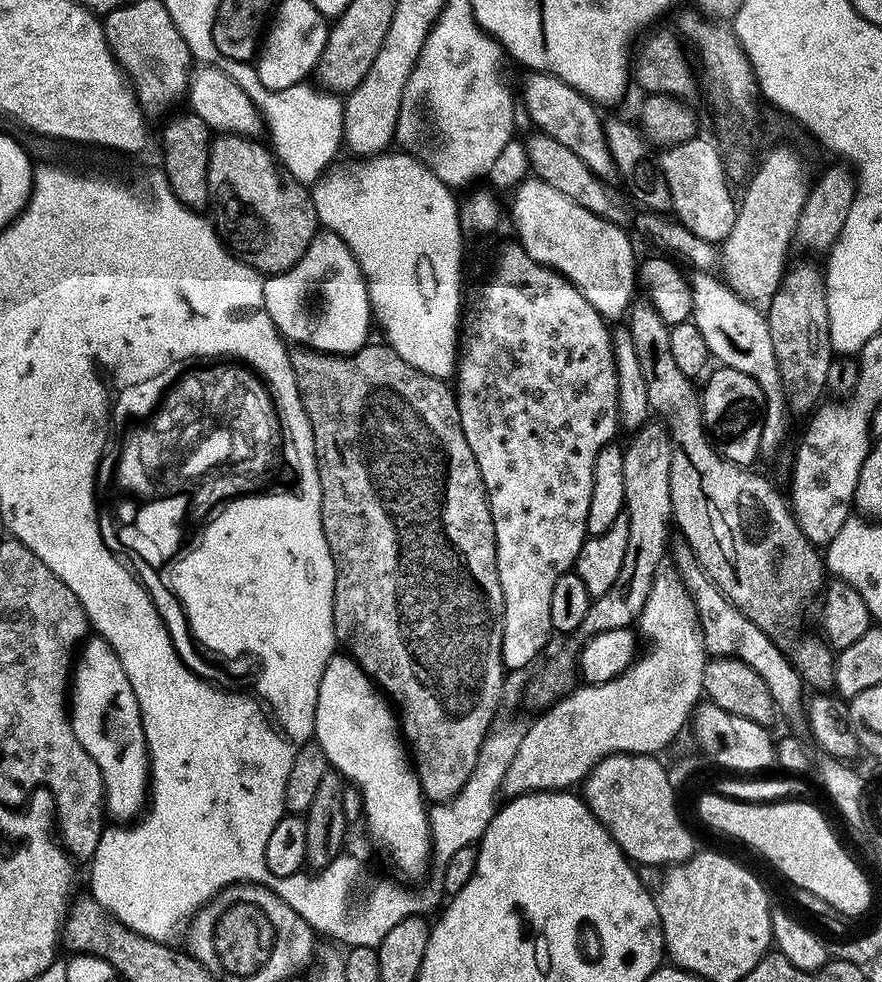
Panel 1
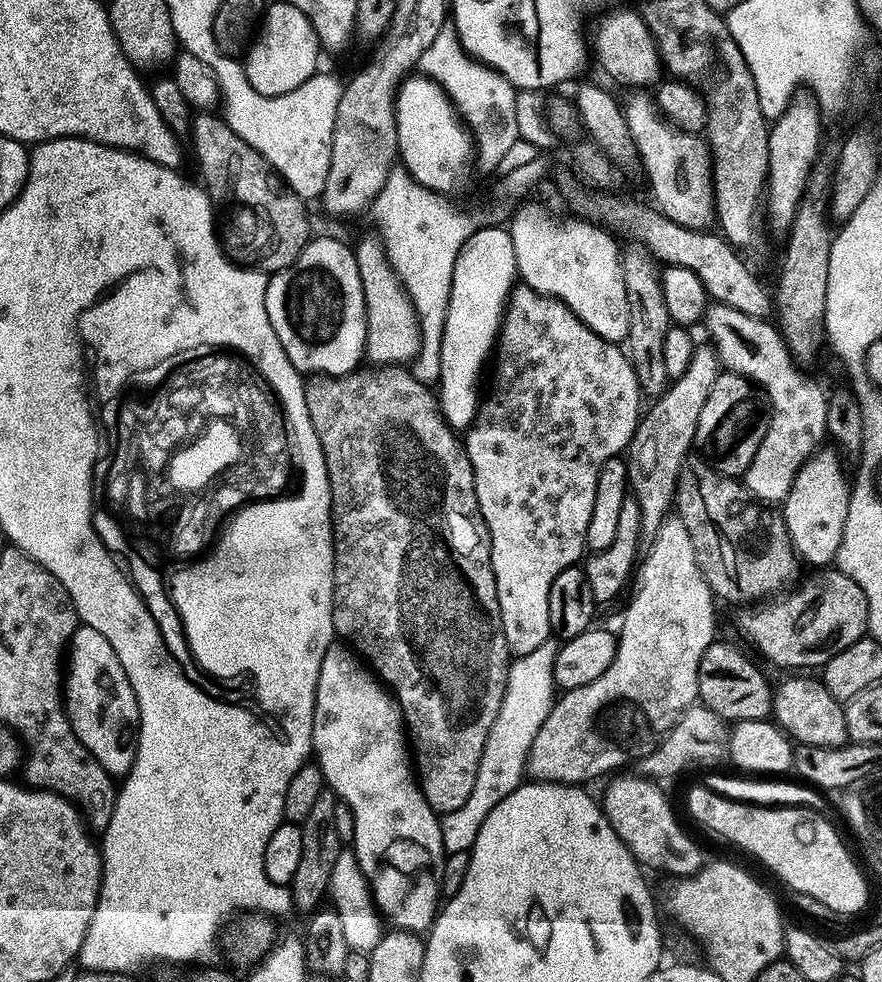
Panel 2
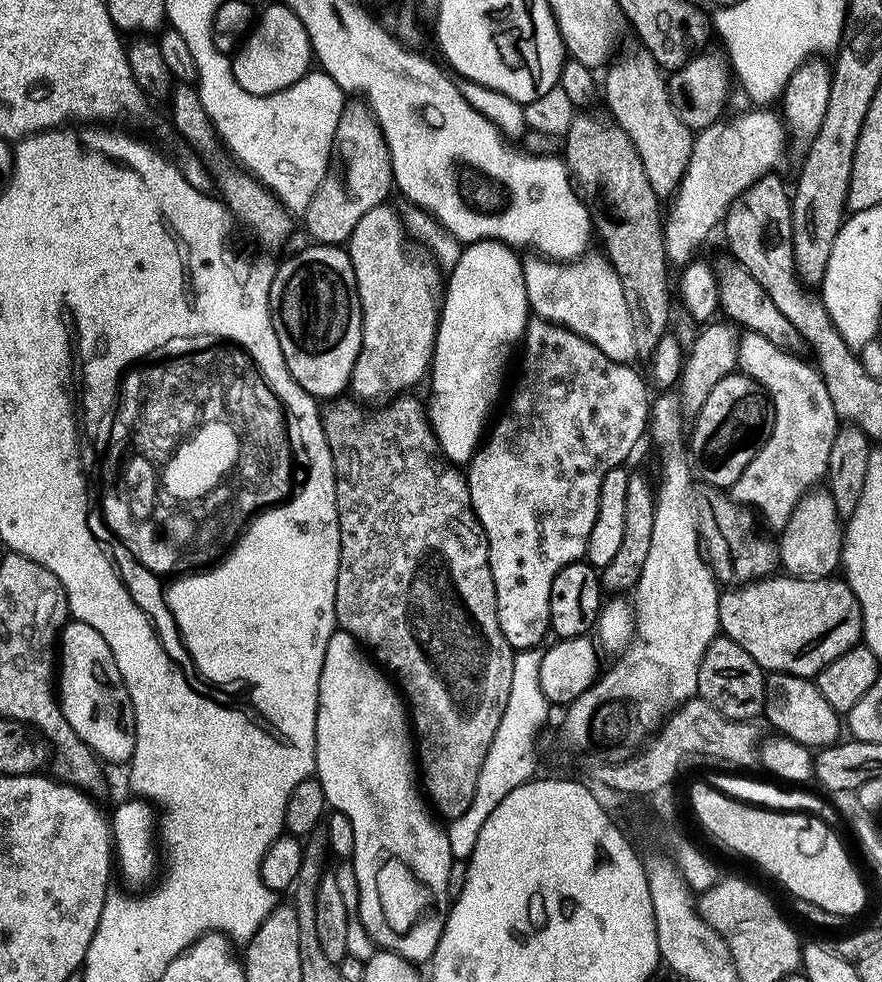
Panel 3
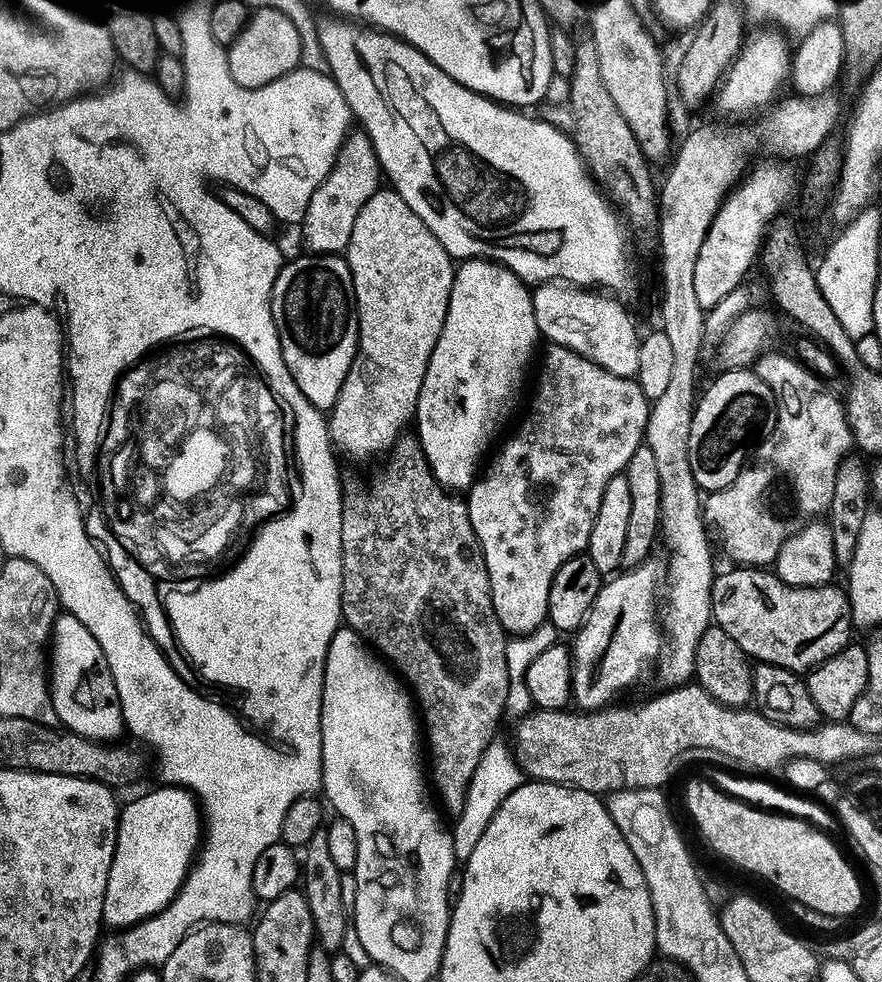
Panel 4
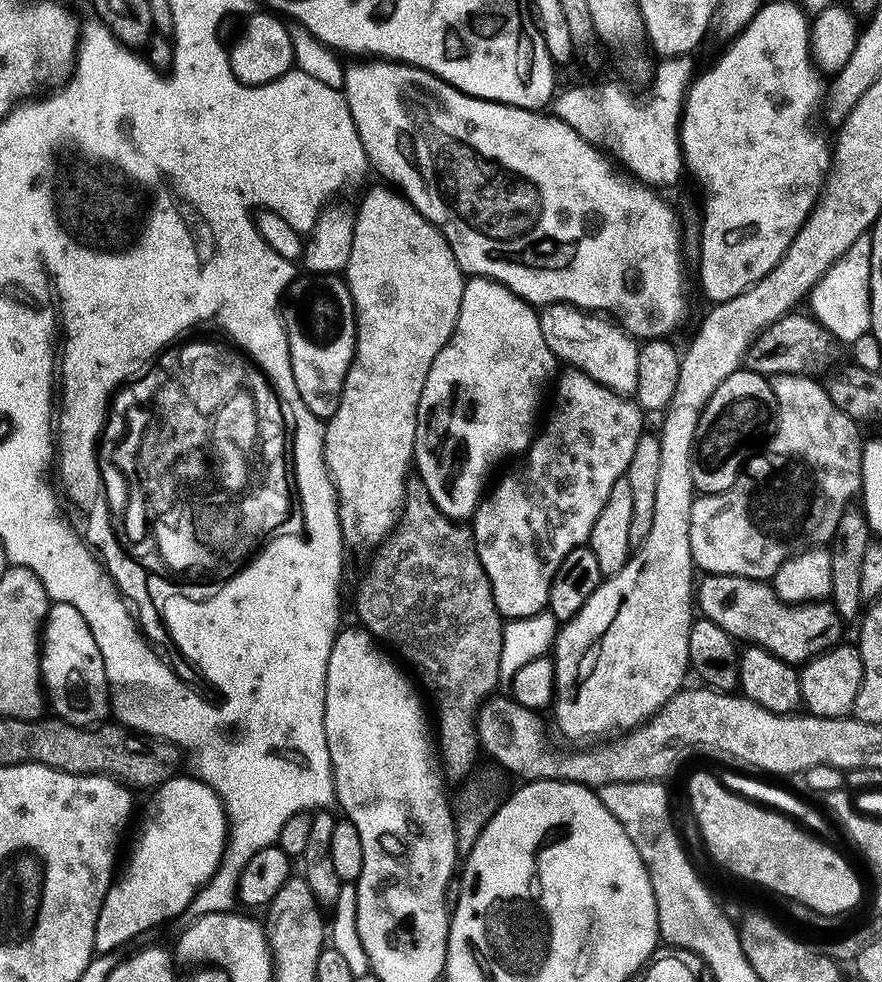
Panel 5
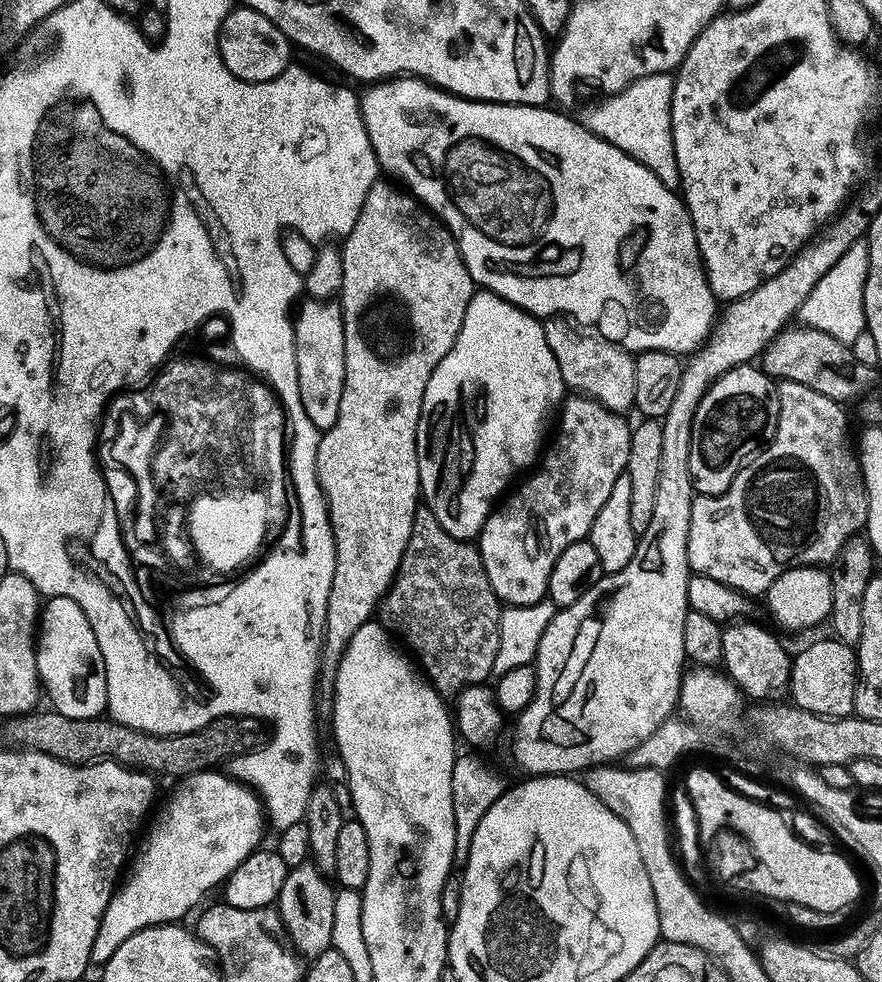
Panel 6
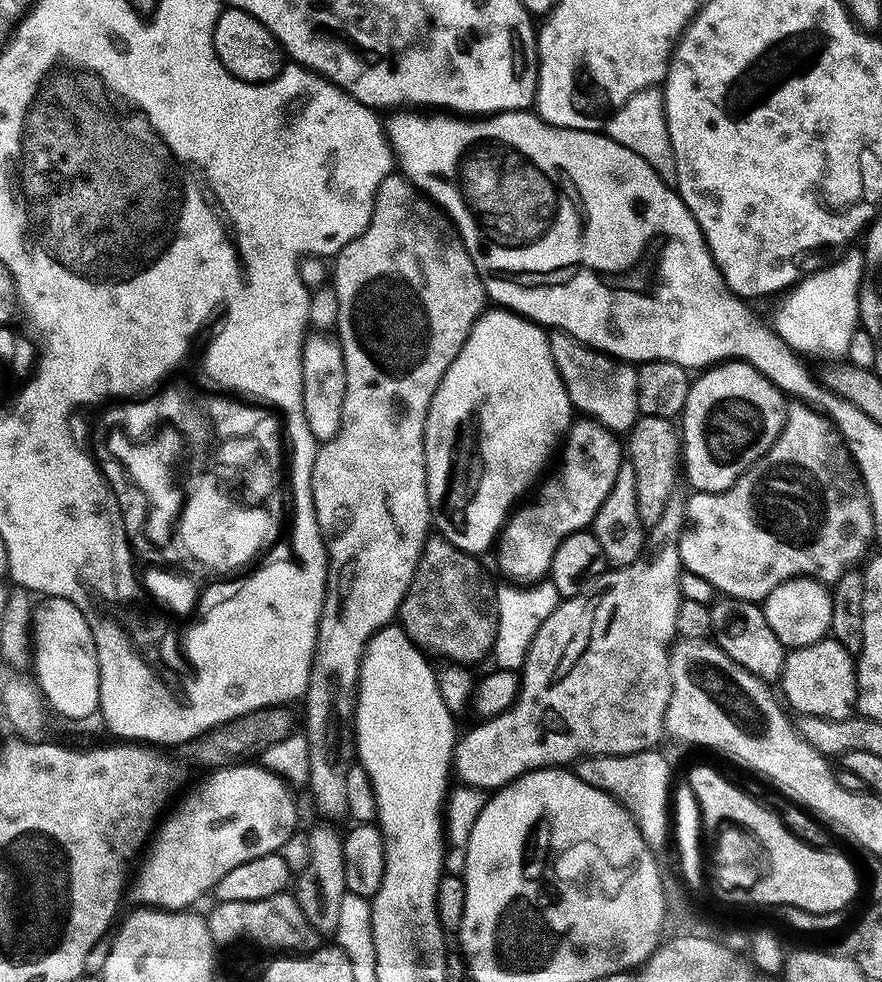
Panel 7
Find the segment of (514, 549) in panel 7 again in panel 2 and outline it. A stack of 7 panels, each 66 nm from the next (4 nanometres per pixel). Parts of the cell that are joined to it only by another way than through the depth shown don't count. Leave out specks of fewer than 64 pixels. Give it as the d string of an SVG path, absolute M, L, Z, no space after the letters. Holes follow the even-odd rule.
M532 286L513 287L512 295L508 298L508 307L504 313L504 322L500 325L498 333L498 351L494 356L494 363L492 368L492 385L488 388L488 397L479 401L476 418L472 421L470 427L467 429L466 435L463 437L462 443L464 449L468 452L470 458L470 466L474 470L474 486L476 487L476 497L478 498L478 506L480 513L484 519L484 525L488 531L488 541L492 549L490 550L490 562L494 570L494 578L496 579L496 589L498 590L498 600L544 600L550 602L550 582L554 582L554 578L558 578L558 574L562 574L562 570L571 568L581 563L582 557L586 552L586 526L590 526L590 514L594 514L594 498L598 490L598 474L602 474L602 466L606 466L606 462L617 459L627 449L628 445L632 443L637 426L640 425L640 417L642 415L642 407L640 408L640 396L642 397L642 389L638 378L634 374L634 366L628 361L627 355L622 351L619 343L603 340L598 334L594 334L594 330L590 330L590 326L586 326L586 322L582 322L576 315L568 309L568 306L561 300L554 296L543 296L536 291Z

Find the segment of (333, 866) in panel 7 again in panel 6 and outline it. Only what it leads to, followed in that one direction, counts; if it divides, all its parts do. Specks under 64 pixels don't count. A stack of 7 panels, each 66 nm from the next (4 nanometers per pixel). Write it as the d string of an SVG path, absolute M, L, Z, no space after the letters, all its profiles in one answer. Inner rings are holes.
M309 862L297 868L289 868L286 882L282 882L280 897L277 898L274 907L280 914L280 923L286 936L288 932L287 939L291 947L301 957L315 958L321 956L327 948L333 947L331 935L336 894L337 889L333 881L315 864Z

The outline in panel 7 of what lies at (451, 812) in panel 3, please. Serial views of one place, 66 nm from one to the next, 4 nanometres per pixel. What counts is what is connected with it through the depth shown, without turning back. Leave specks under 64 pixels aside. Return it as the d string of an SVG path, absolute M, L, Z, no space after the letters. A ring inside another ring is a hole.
M439 534L429 535L424 543L420 561L416 567L414 578L410 582L407 594L402 598L398 623L404 633L413 640L417 648L433 657L441 656L441 661L463 666L473 666L479 660L488 660L498 630L498 614L494 584L488 581L484 568L471 552L458 550L449 540Z

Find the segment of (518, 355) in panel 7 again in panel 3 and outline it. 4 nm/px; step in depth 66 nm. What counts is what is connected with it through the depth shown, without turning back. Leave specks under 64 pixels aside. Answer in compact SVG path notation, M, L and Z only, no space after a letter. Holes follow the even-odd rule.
M479 240L469 244L447 273L448 284L446 280L442 288L440 322L436 326L436 345L430 365L432 397L426 400L426 411L444 459L456 466L467 465L481 443L489 423L488 411L500 396L500 383L504 380L508 355L515 344L517 347L521 343L524 328L530 319L524 264L516 256L519 255L500 240Z

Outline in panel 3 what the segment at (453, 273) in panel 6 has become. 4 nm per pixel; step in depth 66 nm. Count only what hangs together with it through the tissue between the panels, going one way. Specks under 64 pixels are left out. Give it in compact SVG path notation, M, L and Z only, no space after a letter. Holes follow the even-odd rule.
M385 202L374 206L374 210L366 210L366 215L358 221L358 226L354 226L354 234L350 234L346 245L348 257L354 266L362 318L360 353L354 362L350 381L351 395L360 402L387 401L397 394L412 390L423 376L425 379L430 372L432 351L436 345L436 326L440 322L441 301L438 297L442 292L441 281L436 281L436 276L432 273L433 265L428 265L415 252L417 249L410 243L401 213L396 213L390 205L391 203Z

